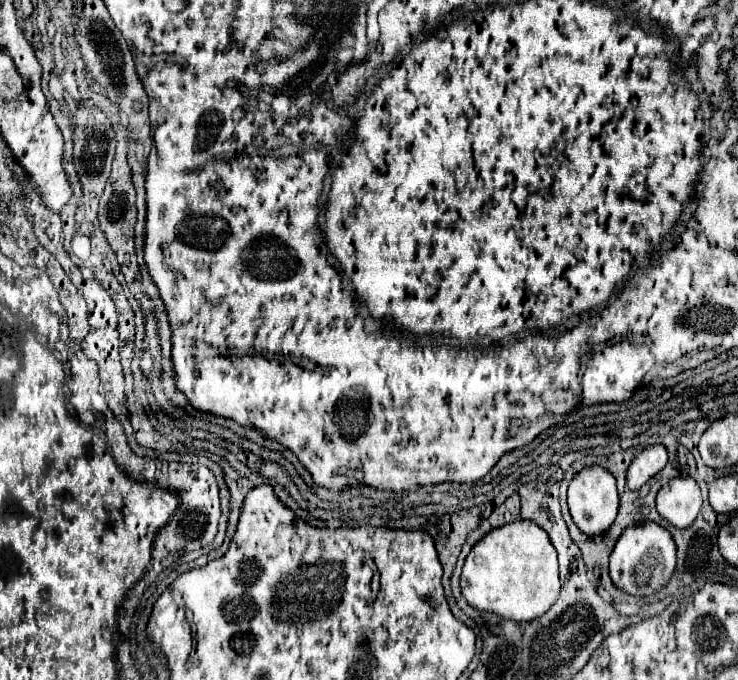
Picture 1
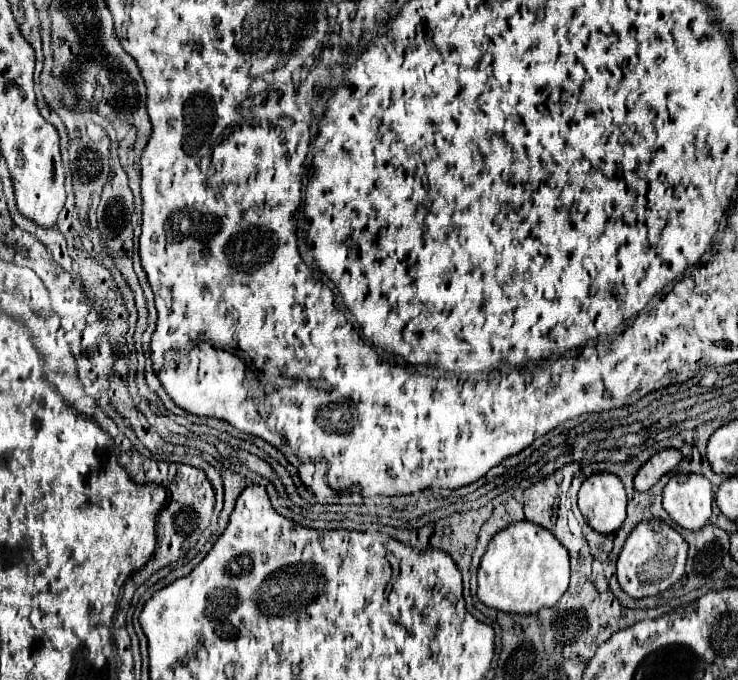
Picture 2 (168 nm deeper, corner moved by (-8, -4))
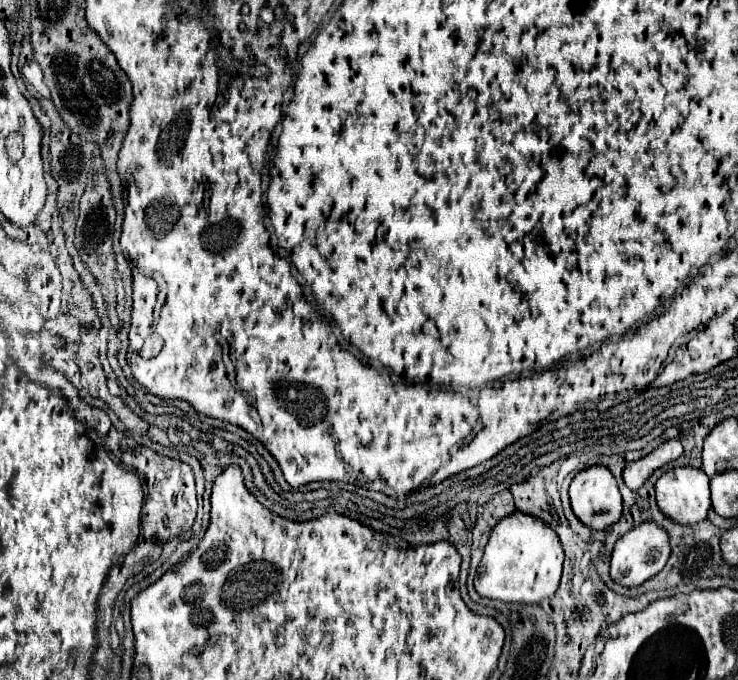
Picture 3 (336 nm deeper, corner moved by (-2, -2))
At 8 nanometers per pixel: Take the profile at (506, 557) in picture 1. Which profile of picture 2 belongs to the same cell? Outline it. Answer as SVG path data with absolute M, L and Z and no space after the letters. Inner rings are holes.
M521 520L493 536L485 556L481 558L477 578L477 596L485 606L513 614L539 612L541 608L555 606L569 586L567 548L561 546L551 530Z

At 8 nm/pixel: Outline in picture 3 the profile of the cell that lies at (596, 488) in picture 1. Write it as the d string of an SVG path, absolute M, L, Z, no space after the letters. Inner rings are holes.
M605 466L581 470L569 486L569 498L575 516L591 530L607 530L621 518L621 494Z

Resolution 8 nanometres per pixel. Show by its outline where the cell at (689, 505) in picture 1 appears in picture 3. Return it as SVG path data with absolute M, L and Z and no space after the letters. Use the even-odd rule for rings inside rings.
M689 466L663 472L655 494L659 510L679 524L697 524L707 518L711 508L709 476Z

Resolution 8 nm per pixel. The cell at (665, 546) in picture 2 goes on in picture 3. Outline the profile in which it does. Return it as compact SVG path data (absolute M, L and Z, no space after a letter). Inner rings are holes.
M653 520L637 524L625 536L621 536L611 554L611 578L625 588L637 588L655 574L659 574L671 556L669 534Z

